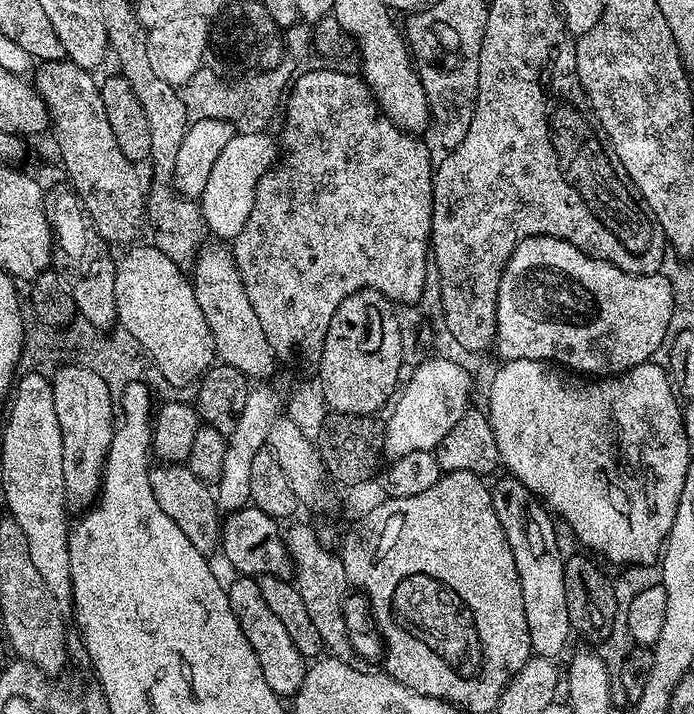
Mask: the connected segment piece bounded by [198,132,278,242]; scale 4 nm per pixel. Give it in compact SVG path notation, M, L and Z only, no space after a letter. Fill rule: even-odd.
M241 132L232 135L230 142L223 147L222 154L218 154L218 162L214 162L214 170L210 170L206 188L198 198L205 229L211 235L212 232L216 235L213 237L231 242L236 239L242 226L246 226L246 218L250 218L250 210L254 206L258 182L278 160L278 144L273 137L272 140L264 132Z

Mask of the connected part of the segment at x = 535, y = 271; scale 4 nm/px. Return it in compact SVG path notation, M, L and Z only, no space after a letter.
M528 236L518 242L518 246L510 254L510 258L504 263L504 269L498 282L498 302L496 303L496 338L494 352L500 355L501 361L506 360L547 360L556 366L563 366L576 374L587 374L592 378L607 378L613 374L629 372L634 366L649 363L654 350L662 343L665 337L666 326L671 320L672 288L671 283L661 274L650 276L635 276L629 272L623 272L618 266L614 266L608 260L602 260L583 252L578 246L566 242L562 238L553 236Z

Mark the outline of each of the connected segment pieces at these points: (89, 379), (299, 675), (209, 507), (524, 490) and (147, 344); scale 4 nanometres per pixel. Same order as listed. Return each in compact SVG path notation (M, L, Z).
M69 362L56 369L50 376L54 394L54 414L58 414L58 426L62 430L62 482L69 505L88 506L100 494L100 482L104 479L104 459L108 456L114 431L112 424L112 400L114 393L93 368L81 363Z
M243 574L227 585L230 598L230 610L234 610L234 618L238 618L238 626L242 626L242 634L246 634L246 642L254 650L258 658L258 666L262 666L262 678L266 678L266 686L274 690L281 698L291 698L302 686L306 671L306 657L298 654L298 646L290 638L290 633L282 627L280 621L270 610L270 605L262 598L259 579Z
M157 463L149 467L150 490L154 490L154 499L162 511L174 522L178 522L178 530L186 534L190 546L203 556L211 557L212 551L220 548L220 529L222 518L216 506L213 489L205 481L198 479L184 464Z
M510 474L505 475L505 480L493 483L491 490L494 514L498 514L498 522L502 522L506 542L510 542L510 550L514 554L514 566L518 566L518 578L522 582L522 606L526 606L526 626L530 630L533 653L556 658L567 646L568 636L573 635L573 630L566 606L566 556L560 553L560 544L552 529L553 517L549 509L533 496L532 491Z
M145 242L141 248L132 246L124 257L119 257L114 278L114 302L116 303L116 319L119 327L125 328L134 338L138 338L141 349L147 359L156 363L158 371L164 375L168 384L176 388L195 385L206 369L211 368L217 359L214 338L210 334L210 326L206 326L206 314L202 314L202 306L198 306L198 298L192 289L191 279L185 269L179 268L162 250Z

